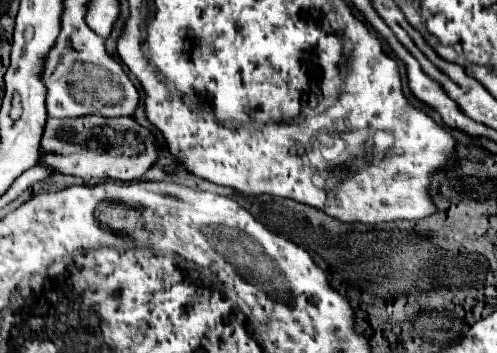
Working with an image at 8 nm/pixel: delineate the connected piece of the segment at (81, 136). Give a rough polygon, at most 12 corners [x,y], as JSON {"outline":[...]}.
{"outline":[[47,118],[43,164],[131,182],[159,146],[133,118]]}

